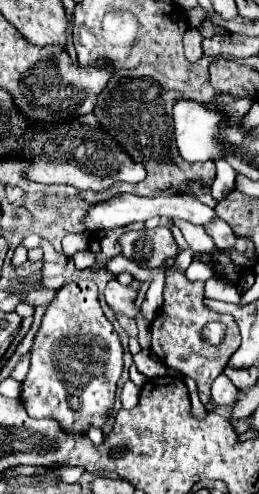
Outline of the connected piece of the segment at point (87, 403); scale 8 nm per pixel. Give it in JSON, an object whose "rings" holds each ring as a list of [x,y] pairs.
{"rings":[[[91,279],[73,281],[63,285],[55,299],[47,305],[41,327],[35,335],[31,349],[31,367],[23,383],[21,401],[31,417],[49,417],[57,419],[65,431],[85,433],[89,425],[103,427],[109,409],[115,401],[117,379],[123,371],[123,347],[117,331],[103,315],[103,309],[97,299],[97,285]]]}

